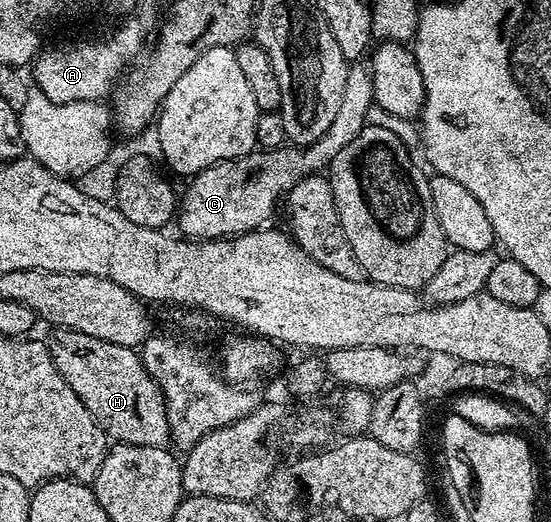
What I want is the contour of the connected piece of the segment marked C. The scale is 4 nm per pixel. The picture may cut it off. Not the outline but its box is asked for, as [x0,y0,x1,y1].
[180,63,374,239]

